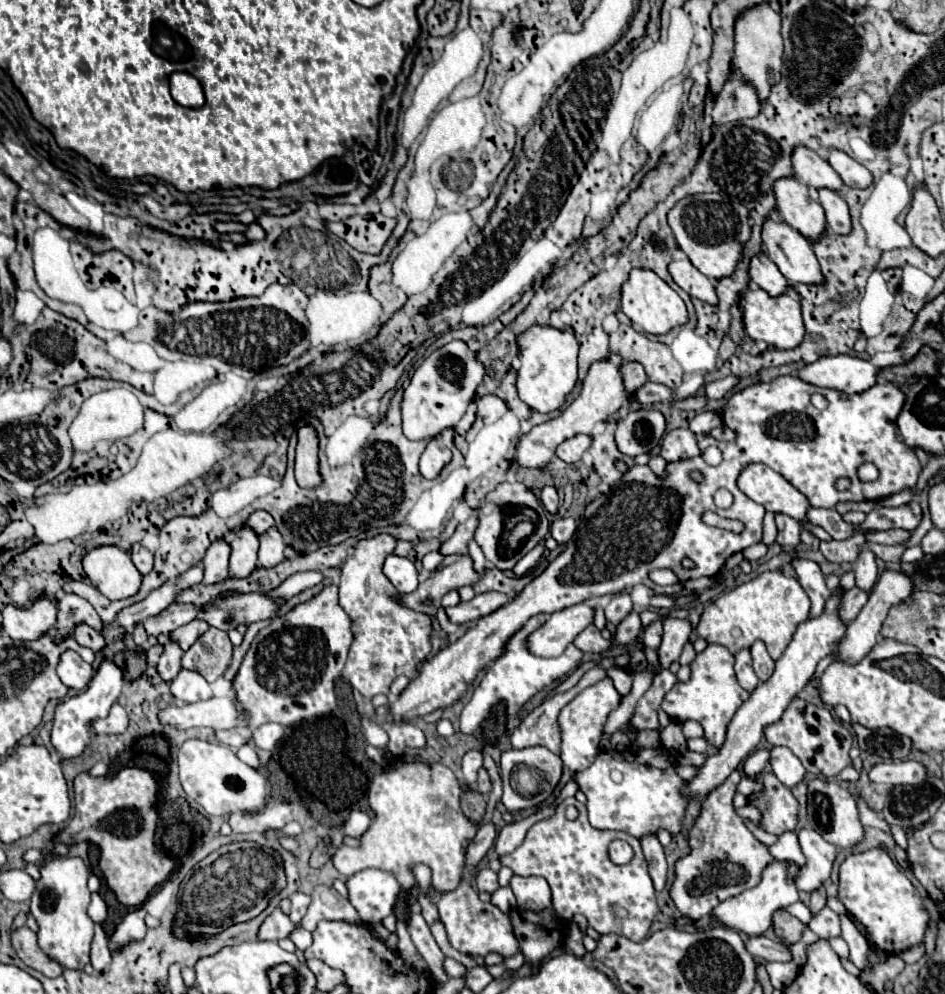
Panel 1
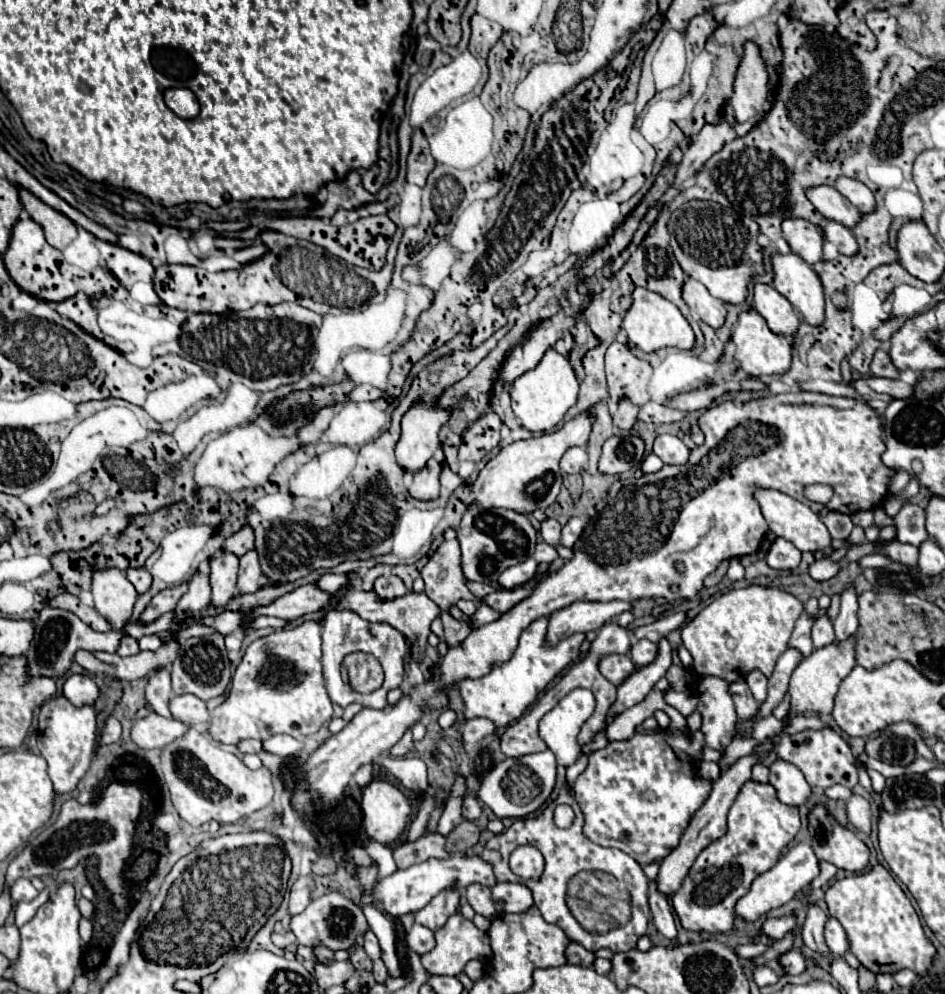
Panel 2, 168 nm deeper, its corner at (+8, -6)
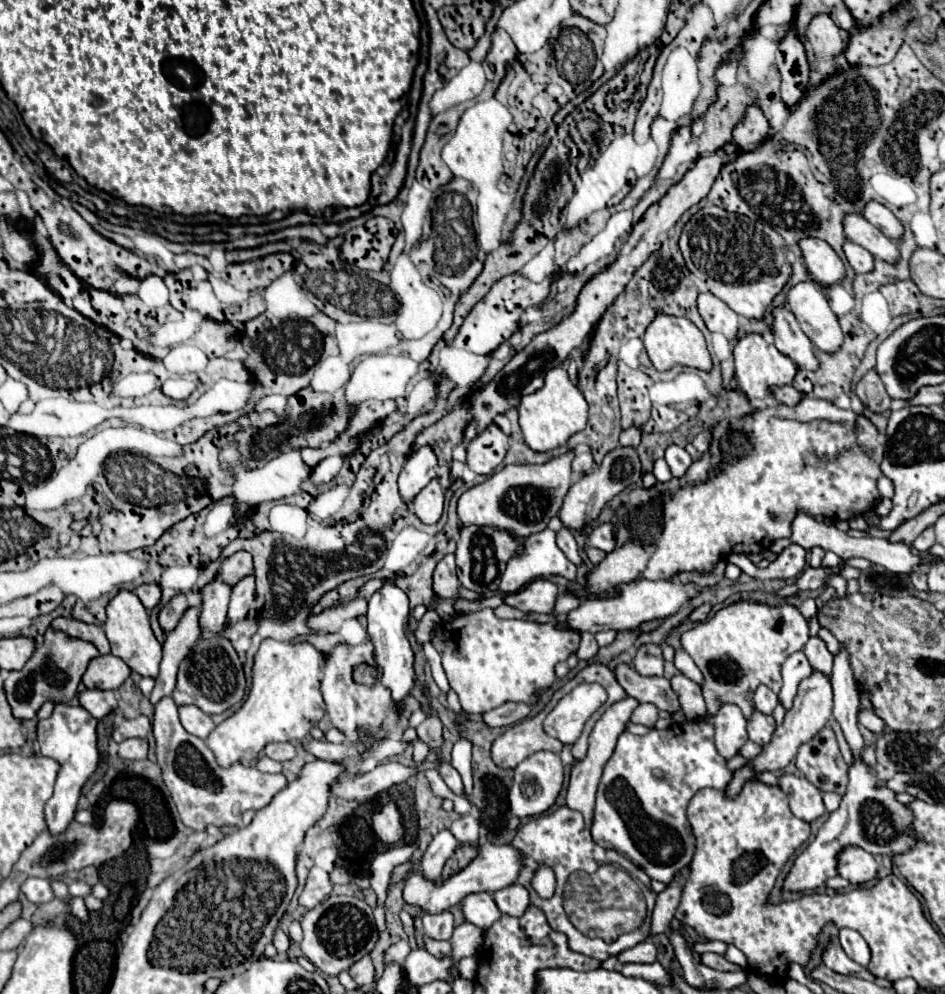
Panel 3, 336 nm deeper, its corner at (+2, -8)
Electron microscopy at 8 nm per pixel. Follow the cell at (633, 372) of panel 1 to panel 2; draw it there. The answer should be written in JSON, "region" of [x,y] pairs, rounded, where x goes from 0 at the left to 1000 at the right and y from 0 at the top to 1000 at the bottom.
{"region":[[[657,400],[657,404],[653,406],[653,414],[649,416],[649,427],[657,433],[668,433],[674,423],[674,414],[676,414],[674,406],[670,406],[666,400]]]}

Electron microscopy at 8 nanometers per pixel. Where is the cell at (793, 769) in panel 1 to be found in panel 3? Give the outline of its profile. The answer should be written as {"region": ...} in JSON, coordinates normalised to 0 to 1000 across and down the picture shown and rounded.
{"region":[[[833,779],[824,783],[824,791],[835,801],[837,817],[843,823],[852,827],[860,827],[875,817],[869,803],[869,795],[862,793],[854,783],[843,783],[839,779]]]}

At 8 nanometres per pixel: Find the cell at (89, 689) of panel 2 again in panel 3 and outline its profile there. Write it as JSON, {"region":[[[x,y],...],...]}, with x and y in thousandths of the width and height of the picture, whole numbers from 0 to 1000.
{"region":[[[90,694],[84,698],[86,710],[103,724],[113,722],[117,716],[124,714],[124,702],[122,696],[115,694]]]}

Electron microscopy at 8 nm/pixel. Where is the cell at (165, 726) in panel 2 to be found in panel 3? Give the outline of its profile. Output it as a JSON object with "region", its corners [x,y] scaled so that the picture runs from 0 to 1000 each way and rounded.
{"region":[[[145,742],[130,744],[126,748],[124,759],[126,763],[132,763],[132,765],[151,765],[156,763],[156,744],[145,744]]]}

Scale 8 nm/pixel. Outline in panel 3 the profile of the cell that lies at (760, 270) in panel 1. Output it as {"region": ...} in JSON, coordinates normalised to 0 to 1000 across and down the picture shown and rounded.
{"region":[[[829,308],[818,312],[818,336],[820,336],[820,350],[837,360],[843,370],[852,372],[865,372],[865,360],[860,356],[860,346],[856,346],[856,340],[843,330],[843,322],[839,322],[839,314]]]}

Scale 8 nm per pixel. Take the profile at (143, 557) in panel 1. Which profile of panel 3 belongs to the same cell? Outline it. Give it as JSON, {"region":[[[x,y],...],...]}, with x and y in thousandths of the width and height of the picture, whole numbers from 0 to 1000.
{"region":[[[151,588],[143,594],[143,598],[156,614],[162,614],[170,604],[170,592],[166,588]]]}

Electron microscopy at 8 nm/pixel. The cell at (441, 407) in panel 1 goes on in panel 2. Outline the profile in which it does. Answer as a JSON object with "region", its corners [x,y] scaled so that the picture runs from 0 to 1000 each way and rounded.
{"region":[[[446,398],[435,406],[435,410],[426,416],[426,423],[424,423],[424,441],[420,445],[420,451],[418,451],[418,457],[420,457],[420,465],[429,471],[429,473],[435,473],[435,475],[441,475],[446,473],[454,461],[460,459],[460,455],[467,451],[467,445],[465,445],[465,433],[469,427],[475,425],[477,421],[477,410],[467,410],[465,408],[465,402],[458,400],[458,402],[448,402]]]}

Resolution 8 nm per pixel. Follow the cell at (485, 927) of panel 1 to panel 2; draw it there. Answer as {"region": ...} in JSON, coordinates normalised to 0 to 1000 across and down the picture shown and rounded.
{"region":[[[481,918],[469,934],[460,936],[460,954],[452,960],[446,962],[446,968],[448,968],[448,974],[454,978],[454,980],[467,980],[467,982],[484,982],[492,970],[496,966],[509,966],[509,968],[520,968],[522,966],[522,956],[520,956],[520,950],[517,950],[517,942],[515,938],[507,936],[498,926],[494,926],[488,918]]]}

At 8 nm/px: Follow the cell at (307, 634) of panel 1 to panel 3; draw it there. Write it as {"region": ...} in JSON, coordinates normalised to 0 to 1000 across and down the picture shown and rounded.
{"region":[[[278,644],[268,668],[268,688],[259,708],[219,742],[219,751],[228,759],[234,773],[249,767],[272,765],[287,746],[312,746],[327,740],[327,734],[342,722],[344,706],[338,696],[338,678],[344,668],[340,656],[329,648],[308,648]]]}

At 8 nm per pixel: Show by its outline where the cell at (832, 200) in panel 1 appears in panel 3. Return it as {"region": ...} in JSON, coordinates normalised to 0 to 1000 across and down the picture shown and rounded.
{"region":[[[894,243],[894,249],[892,249],[898,266],[903,268],[903,272],[907,276],[917,276],[917,274],[924,274],[926,270],[926,260],[915,254],[915,249],[911,249],[909,245],[903,245],[903,243]]]}

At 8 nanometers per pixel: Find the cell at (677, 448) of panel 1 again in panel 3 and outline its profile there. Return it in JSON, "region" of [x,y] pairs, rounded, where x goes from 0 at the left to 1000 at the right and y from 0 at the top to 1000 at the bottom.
{"region":[[[708,449],[704,453],[704,463],[706,463],[706,467],[710,471],[710,477],[714,481],[721,481],[729,473],[729,469],[733,467],[731,459],[727,457],[727,453],[725,451],[719,451],[719,449]]]}

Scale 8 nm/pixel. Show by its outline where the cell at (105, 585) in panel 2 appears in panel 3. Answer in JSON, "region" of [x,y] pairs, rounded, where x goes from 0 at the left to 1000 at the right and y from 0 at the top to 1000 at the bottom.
{"region":[[[128,594],[113,610],[113,626],[109,628],[109,634],[117,646],[117,658],[128,662],[141,676],[145,676],[151,682],[164,682],[168,678],[168,666],[170,666],[170,648],[166,646],[160,630],[158,630],[158,618],[153,610],[145,604],[141,596]]]}

